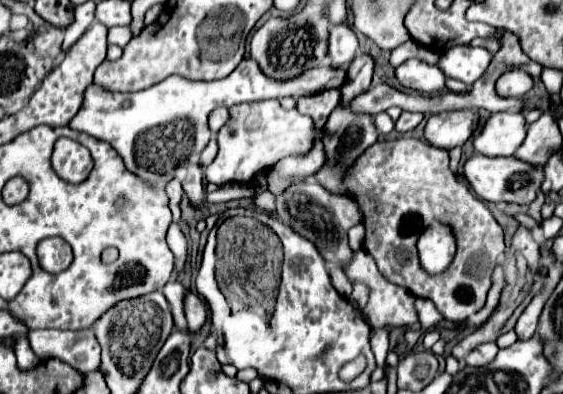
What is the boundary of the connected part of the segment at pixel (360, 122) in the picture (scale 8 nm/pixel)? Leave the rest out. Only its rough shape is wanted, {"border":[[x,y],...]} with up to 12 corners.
{"border":[[339,105],[323,129],[325,163],[313,179],[349,195],[345,175],[379,135],[371,115]]}

